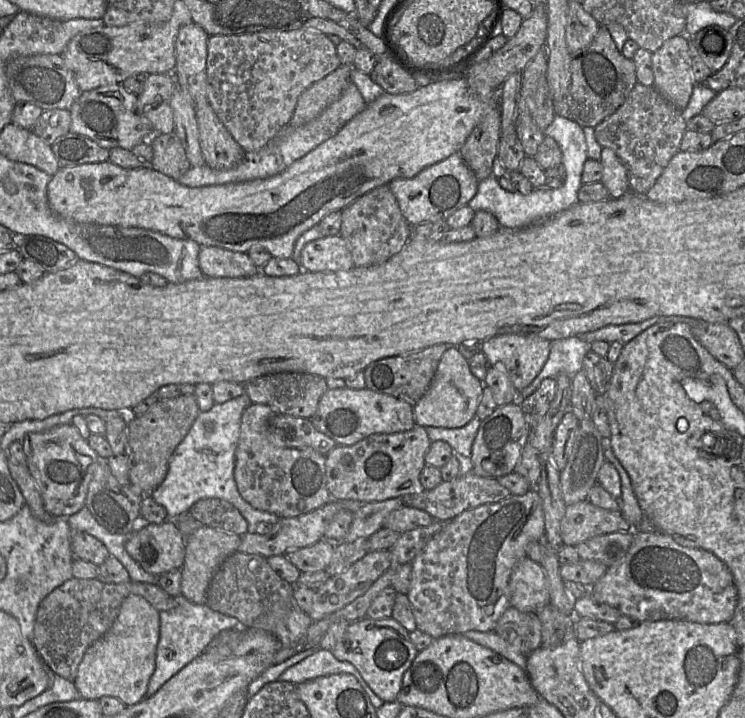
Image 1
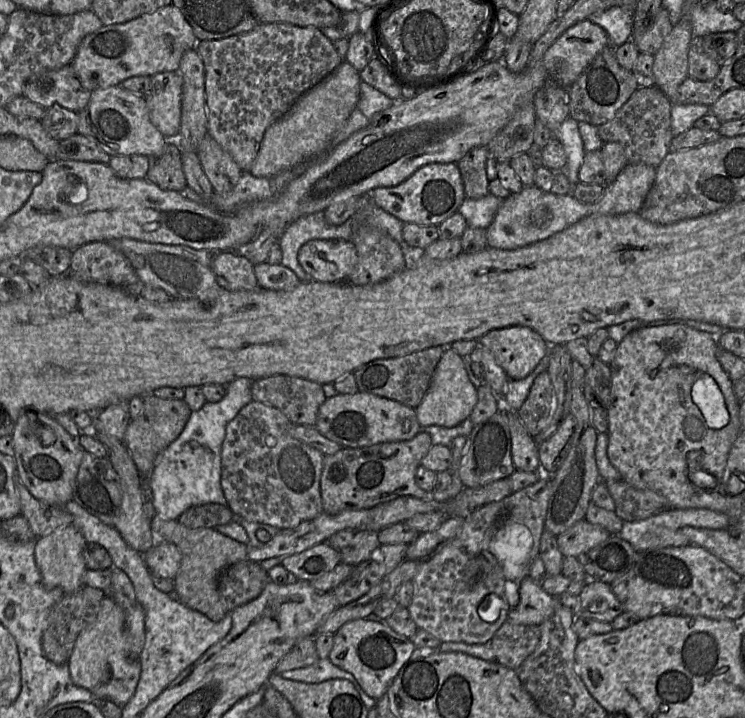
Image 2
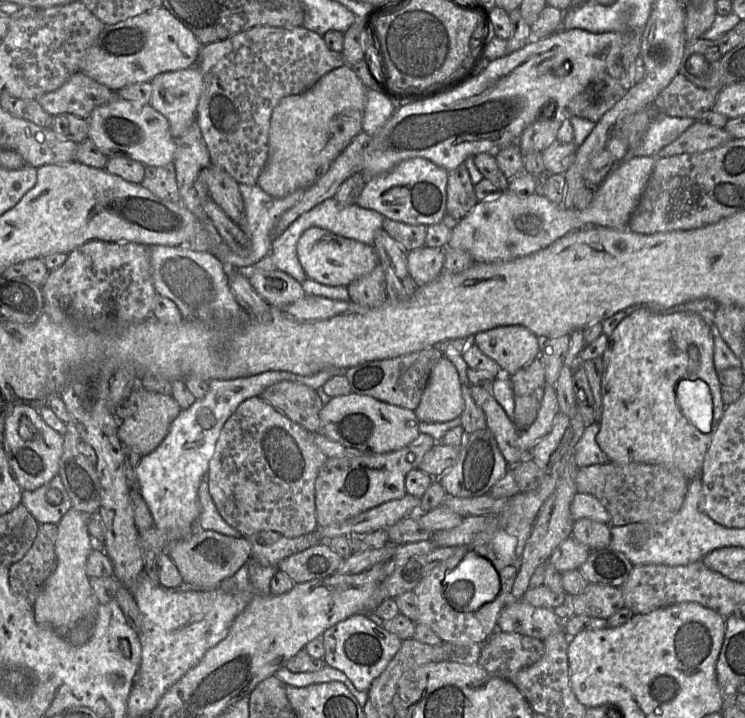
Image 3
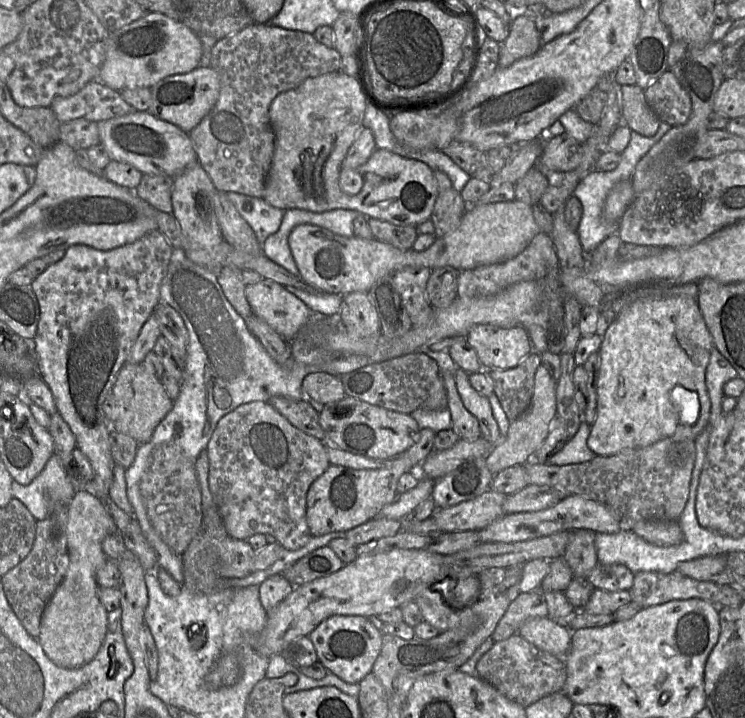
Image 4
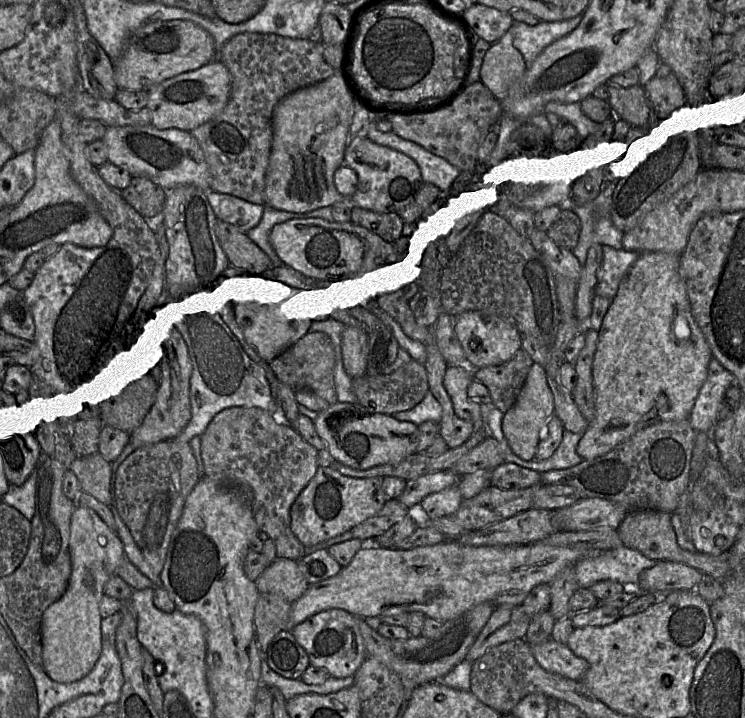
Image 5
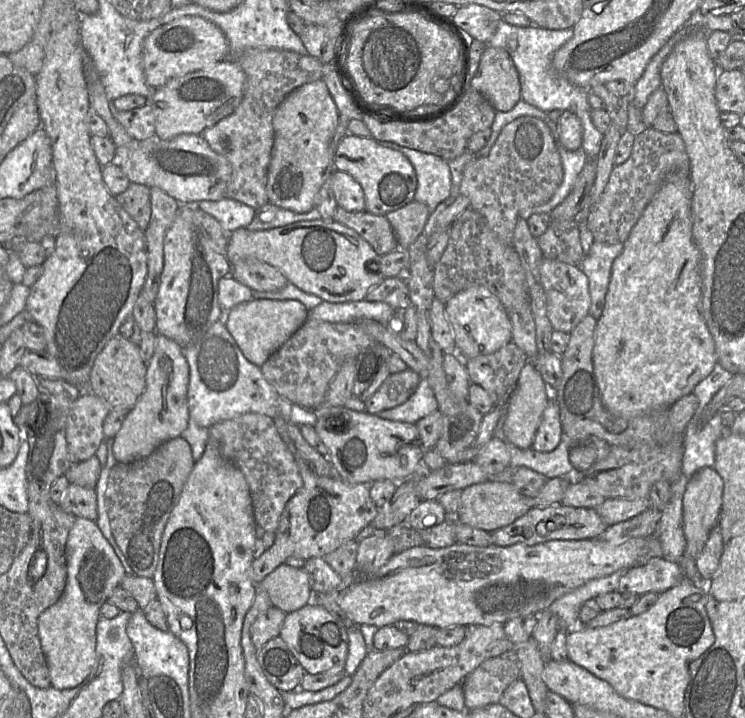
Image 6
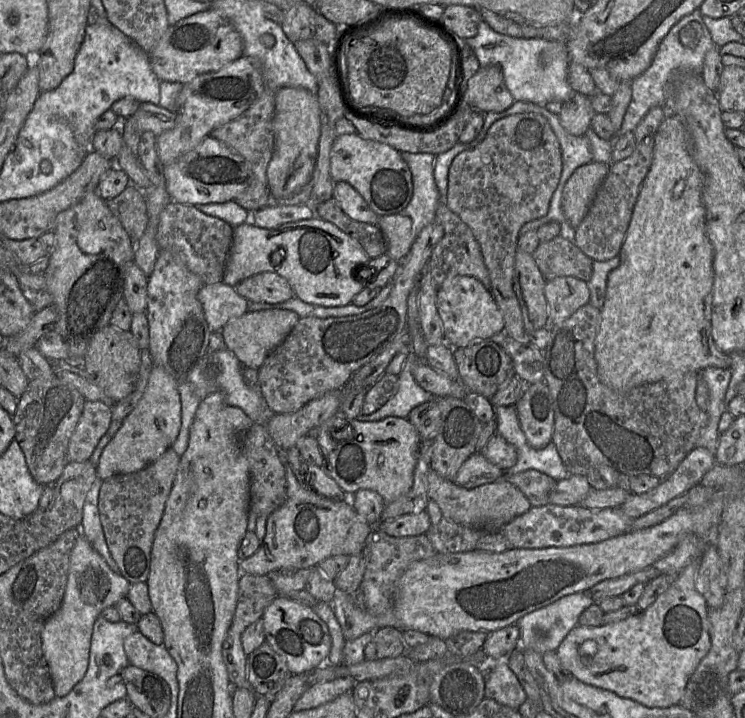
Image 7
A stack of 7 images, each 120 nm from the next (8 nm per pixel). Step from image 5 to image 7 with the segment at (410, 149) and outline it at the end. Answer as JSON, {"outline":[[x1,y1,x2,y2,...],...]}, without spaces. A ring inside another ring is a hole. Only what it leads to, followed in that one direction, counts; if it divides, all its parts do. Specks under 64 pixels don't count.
{"outline":[[400,152,407,163,413,184,413,194,408,205,400,212,412,220,412,231,415,236,433,222,440,202,440,195,434,181,435,156,431,153]]}

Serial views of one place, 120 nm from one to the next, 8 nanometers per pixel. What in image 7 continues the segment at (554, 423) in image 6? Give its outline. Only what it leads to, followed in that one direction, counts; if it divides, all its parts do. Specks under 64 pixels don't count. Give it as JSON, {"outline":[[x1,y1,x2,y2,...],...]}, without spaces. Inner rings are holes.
{"outline":[[544,381,527,384,515,406,530,446,543,449,552,442,554,408,550,390]]}

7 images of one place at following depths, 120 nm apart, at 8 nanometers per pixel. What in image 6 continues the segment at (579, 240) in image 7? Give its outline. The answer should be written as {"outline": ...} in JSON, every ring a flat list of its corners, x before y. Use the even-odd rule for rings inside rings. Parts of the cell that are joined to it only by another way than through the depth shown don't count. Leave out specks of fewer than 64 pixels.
{"outline":[[651,126,636,135,629,158,614,166,602,195,590,208,587,227,594,241,609,245,624,243,665,177,675,170,690,175,689,157,678,132,663,133]]}

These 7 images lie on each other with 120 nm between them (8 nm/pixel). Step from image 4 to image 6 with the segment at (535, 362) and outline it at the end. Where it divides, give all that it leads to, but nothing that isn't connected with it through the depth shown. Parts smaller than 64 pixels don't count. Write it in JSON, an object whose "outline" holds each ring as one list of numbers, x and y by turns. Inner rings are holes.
{"outline":[[509,342,492,354,464,358,470,382,484,388,494,405,499,407,507,406,517,386,520,372,528,361,528,356,513,342]]}

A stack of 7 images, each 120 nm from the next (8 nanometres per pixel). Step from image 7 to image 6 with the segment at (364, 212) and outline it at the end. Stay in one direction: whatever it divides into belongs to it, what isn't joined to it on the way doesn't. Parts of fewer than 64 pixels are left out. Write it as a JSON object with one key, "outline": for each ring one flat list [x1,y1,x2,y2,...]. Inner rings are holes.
{"outline":[[334,170,331,174,331,187,339,207,349,212,365,211,363,189,352,176]]}

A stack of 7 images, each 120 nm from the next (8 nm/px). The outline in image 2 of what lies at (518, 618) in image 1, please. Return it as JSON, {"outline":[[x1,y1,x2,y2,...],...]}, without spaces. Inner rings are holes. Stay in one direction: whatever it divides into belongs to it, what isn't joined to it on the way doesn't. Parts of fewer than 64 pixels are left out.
{"outline":[[506,620,488,643,496,662,516,670,534,651,540,637,540,626,515,624]]}

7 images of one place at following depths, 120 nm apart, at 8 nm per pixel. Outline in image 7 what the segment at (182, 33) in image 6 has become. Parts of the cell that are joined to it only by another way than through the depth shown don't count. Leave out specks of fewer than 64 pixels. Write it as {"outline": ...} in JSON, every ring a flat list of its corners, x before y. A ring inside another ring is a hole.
{"outline":[[208,9,168,26,150,52,151,68,160,81,186,84,201,74,217,71,238,59,243,53,243,40,224,16]]}

